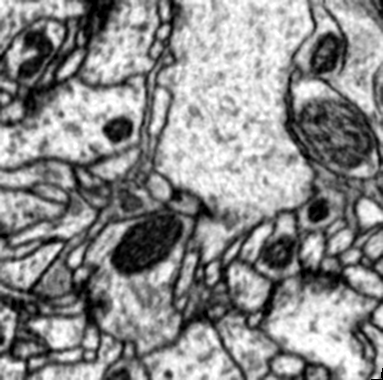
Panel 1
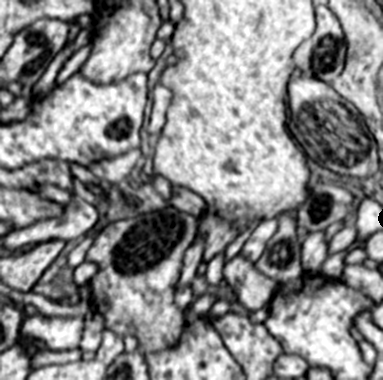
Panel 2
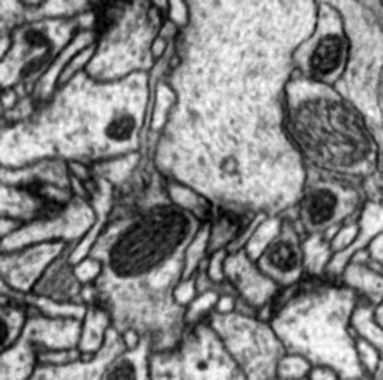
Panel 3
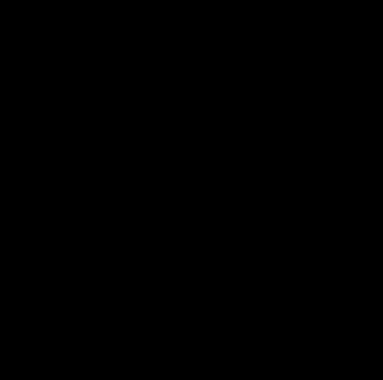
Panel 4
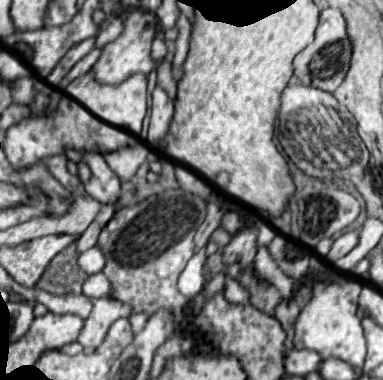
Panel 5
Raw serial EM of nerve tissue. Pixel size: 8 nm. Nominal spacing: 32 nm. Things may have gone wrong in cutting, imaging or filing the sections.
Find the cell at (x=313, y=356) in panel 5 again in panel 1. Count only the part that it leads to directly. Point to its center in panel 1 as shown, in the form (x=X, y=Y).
(x=284, y=365)

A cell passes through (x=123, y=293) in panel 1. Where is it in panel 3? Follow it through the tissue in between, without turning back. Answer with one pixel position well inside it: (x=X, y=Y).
(x=142, y=259)

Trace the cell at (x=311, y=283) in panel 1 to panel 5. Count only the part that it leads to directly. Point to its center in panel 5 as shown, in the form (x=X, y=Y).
(x=330, y=324)

